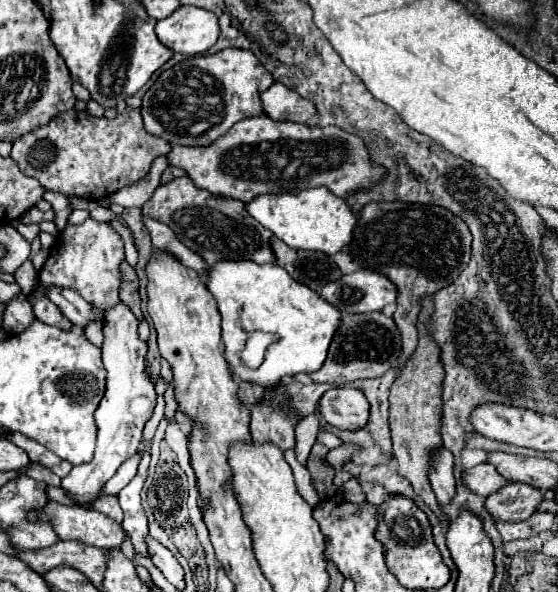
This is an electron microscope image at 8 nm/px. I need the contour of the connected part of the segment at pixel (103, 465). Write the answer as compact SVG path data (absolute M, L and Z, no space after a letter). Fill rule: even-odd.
M117 304L105 312L105 340L103 340L103 366L107 370L107 386L105 396L95 410L97 422L97 448L95 456L87 464L73 466L73 470L63 478L61 488L77 498L83 508L91 508L91 500L97 498L101 486L117 472L117 468L137 452L137 446L143 436L143 426L151 418L157 394L147 374L147 344L143 344L137 336L139 320L133 316L125 304Z

